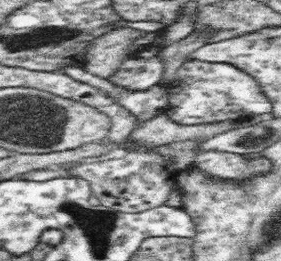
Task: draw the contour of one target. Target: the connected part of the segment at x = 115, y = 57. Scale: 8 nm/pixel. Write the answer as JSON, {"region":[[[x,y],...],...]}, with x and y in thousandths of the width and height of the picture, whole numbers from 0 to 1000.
{"region":[[[466,103],[359,134],[345,157],[331,157],[331,172],[317,172],[317,203],[302,203],[310,211],[302,272],[317,287],[388,303],[395,287],[409,287],[423,272],[423,257],[445,234],[480,226],[502,203],[502,188],[530,188],[530,180],[466,188],[473,157],[502,134],[509,134],[509,119],[488,119]]]}

